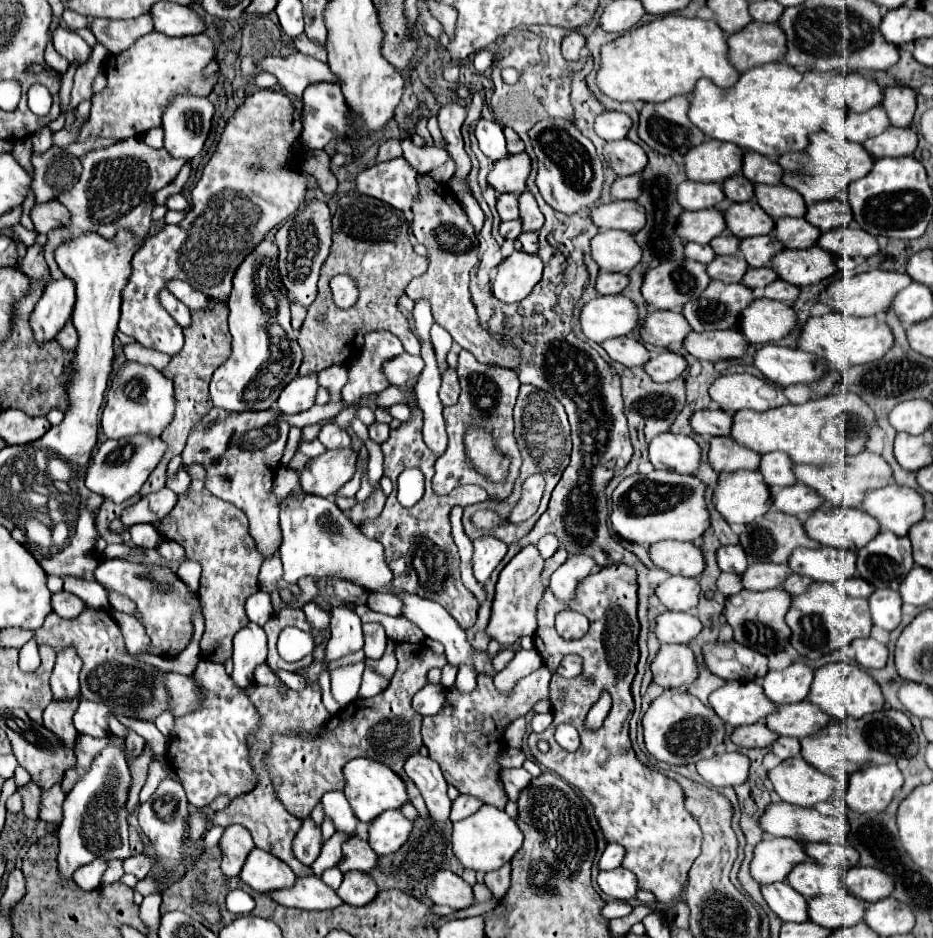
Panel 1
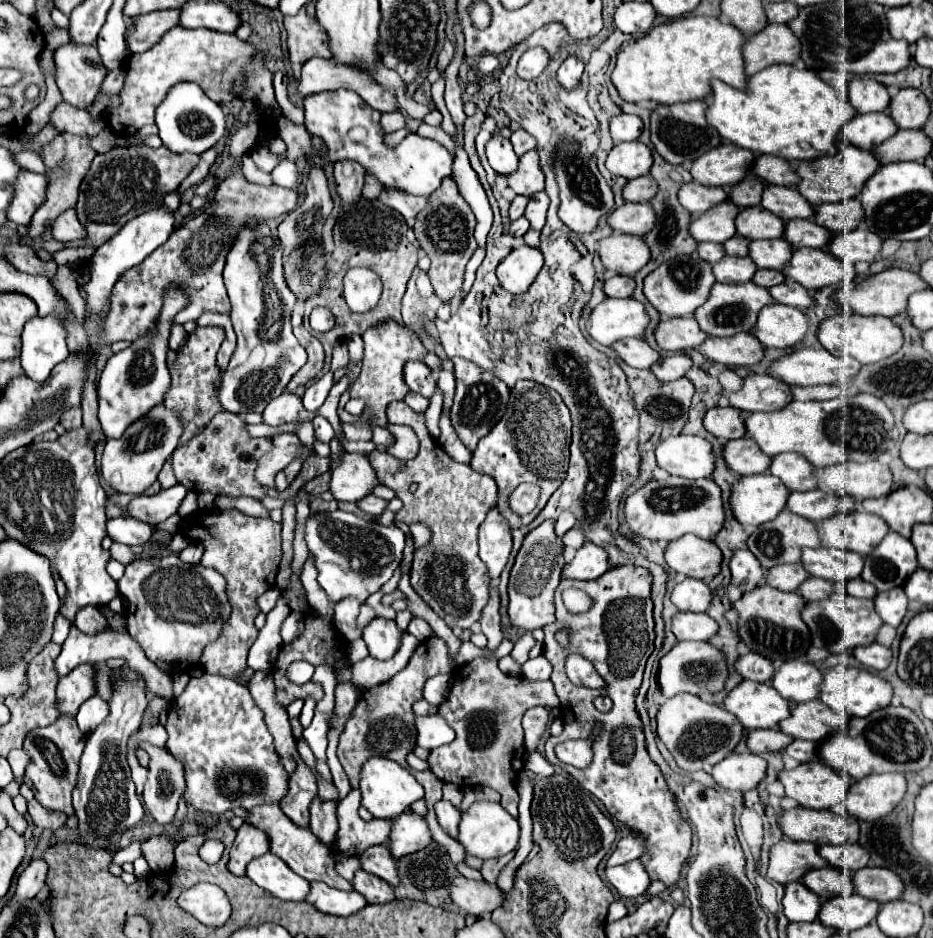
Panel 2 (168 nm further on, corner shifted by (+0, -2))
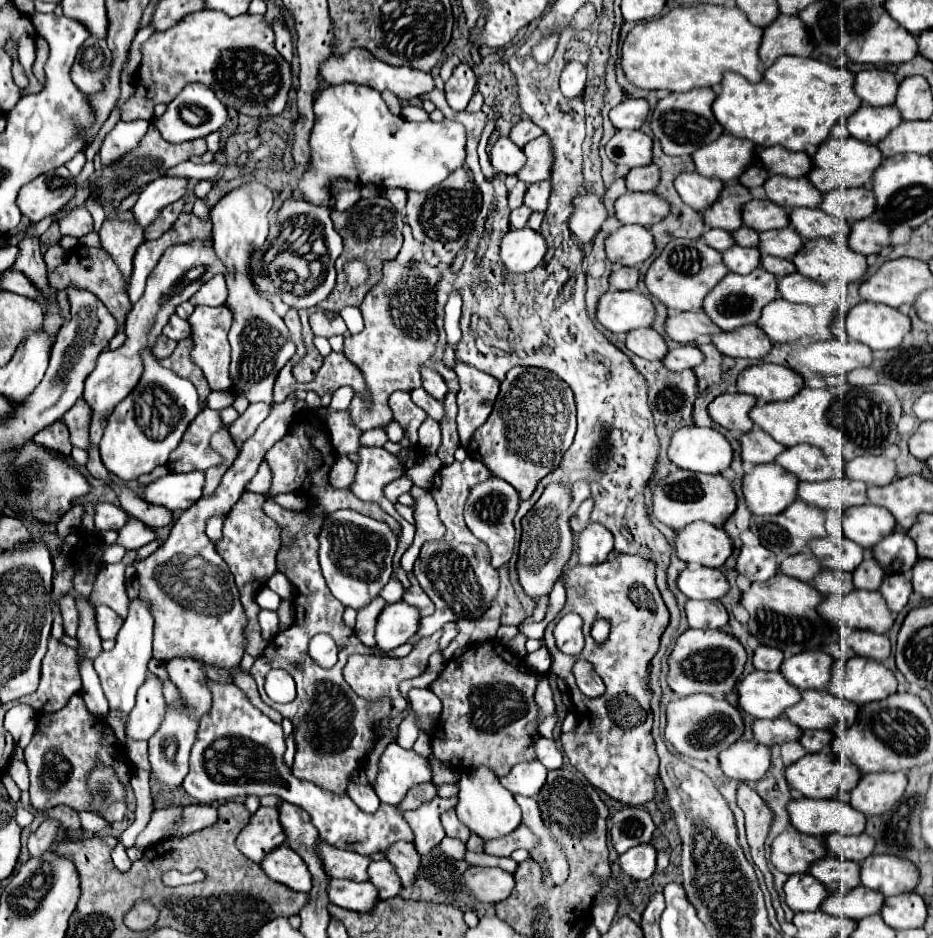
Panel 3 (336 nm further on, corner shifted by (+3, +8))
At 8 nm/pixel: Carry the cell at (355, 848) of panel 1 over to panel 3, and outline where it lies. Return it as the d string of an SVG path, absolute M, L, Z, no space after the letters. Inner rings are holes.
M396 842L386 852L388 862L396 868L404 886L410 886L416 880L416 870L420 868L420 854L416 852L412 842Z

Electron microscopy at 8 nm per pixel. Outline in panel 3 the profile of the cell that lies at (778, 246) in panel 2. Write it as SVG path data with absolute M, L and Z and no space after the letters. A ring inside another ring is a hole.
M792 226L782 230L768 230L760 234L762 254L792 260L796 256L796 250L800 250L800 246L804 246L804 240L800 238L800 234L796 234L796 230L792 230Z

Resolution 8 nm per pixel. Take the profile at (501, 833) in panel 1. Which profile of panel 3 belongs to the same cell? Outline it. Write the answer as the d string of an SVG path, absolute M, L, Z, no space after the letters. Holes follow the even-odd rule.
M476 766L476 770L468 770L462 774L458 788L460 794L458 794L456 816L480 838L484 840L500 838L510 834L516 826L520 826L522 822L520 806L516 804L512 792L500 784L500 778L494 774L494 770L488 770L486 766Z

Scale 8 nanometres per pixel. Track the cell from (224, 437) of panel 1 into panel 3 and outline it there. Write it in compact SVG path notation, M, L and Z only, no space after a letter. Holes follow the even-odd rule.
M206 408L200 412L192 426L188 426L180 446L170 454L168 468L170 472L192 472L192 470L208 470L212 466L222 464L222 456L210 448L210 436L218 432L222 420L216 410Z

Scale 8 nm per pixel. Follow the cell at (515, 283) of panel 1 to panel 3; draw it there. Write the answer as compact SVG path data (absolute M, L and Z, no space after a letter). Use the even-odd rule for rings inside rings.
M530 228L510 230L502 238L500 258L510 272L530 272L542 262L546 250L548 244L544 242L542 234Z

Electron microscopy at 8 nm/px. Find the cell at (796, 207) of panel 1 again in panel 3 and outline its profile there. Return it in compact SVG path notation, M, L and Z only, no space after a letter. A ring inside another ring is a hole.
M770 176L764 184L768 200L776 202L782 208L798 208L808 206L816 208L822 202L820 190L808 182L806 176L802 178L788 178L788 176Z

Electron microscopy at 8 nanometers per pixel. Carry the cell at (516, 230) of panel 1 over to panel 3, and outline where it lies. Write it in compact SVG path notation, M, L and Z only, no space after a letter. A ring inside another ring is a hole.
M520 206L520 208L512 210L512 214L510 214L510 226L512 228L524 228L528 218L530 218L530 214L532 214L532 210L528 210L528 206Z

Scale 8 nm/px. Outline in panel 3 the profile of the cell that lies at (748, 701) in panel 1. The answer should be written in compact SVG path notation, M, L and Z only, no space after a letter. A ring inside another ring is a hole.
M752 672L738 684L738 704L756 718L782 716L788 706L800 702L800 690L780 672Z

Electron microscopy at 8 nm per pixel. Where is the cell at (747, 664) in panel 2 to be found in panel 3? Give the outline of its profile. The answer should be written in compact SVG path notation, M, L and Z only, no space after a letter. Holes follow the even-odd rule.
M758 646L754 650L754 668L756 670L766 670L766 672L776 672L780 670L782 666L782 652L776 650L776 648L770 648L770 646Z

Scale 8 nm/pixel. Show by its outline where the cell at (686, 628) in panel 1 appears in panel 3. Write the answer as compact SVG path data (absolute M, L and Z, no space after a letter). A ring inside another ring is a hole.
M688 600L686 618L690 628L718 628L728 624L728 612L720 600Z

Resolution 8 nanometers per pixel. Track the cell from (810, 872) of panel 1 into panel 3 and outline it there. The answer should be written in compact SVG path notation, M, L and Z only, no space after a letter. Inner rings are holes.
M828 856L824 860L814 862L810 874L820 882L824 882L828 890L846 892L860 884L860 864L836 856Z

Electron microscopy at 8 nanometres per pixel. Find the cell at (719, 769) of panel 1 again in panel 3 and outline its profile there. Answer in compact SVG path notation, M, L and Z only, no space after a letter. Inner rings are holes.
M738 740L720 752L720 766L728 778L756 782L770 768L770 748L748 740Z

